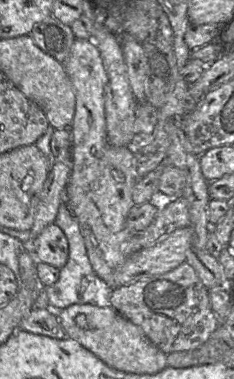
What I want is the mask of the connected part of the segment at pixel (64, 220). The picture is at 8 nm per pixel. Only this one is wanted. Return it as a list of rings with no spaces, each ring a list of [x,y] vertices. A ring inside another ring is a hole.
[[[65,202],[60,204],[54,223],[58,225],[66,235],[69,244],[69,258],[65,266],[60,270],[58,281],[51,286],[46,287],[49,306],[65,309],[73,304],[92,303],[101,307],[111,305],[110,296],[112,289],[110,289],[107,283],[99,278],[94,272],[88,258],[79,223],[72,215]]]

